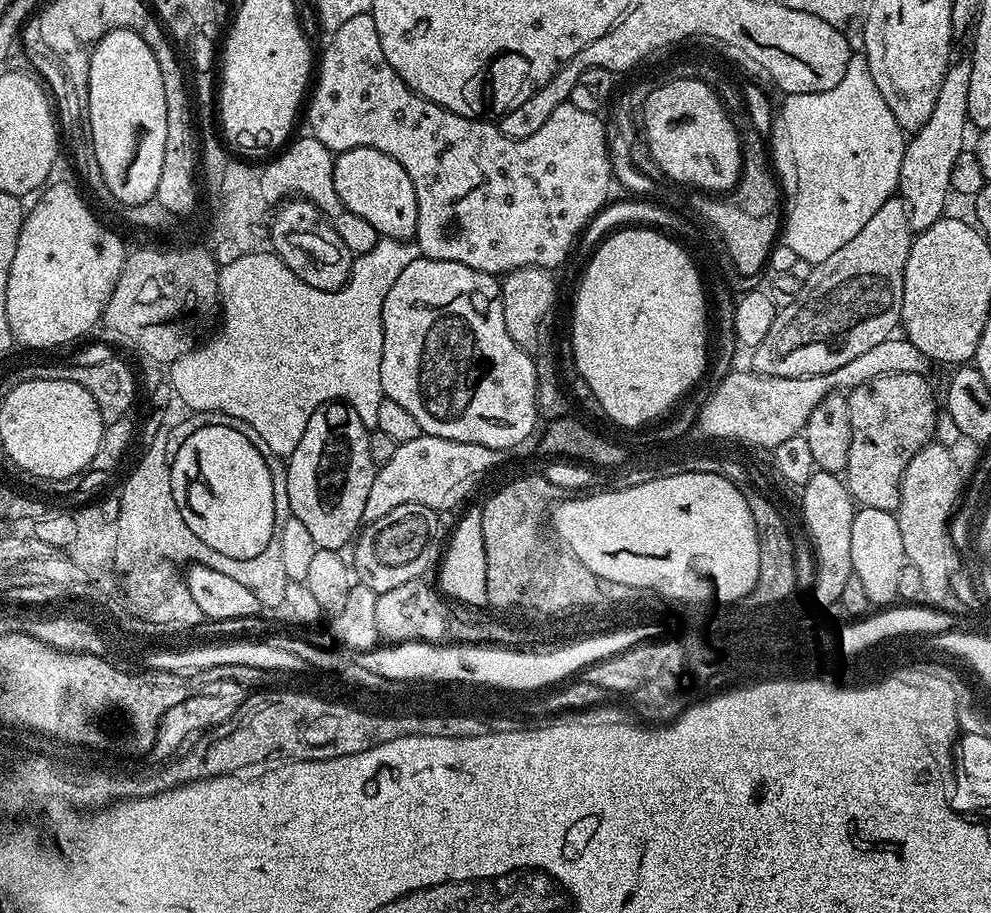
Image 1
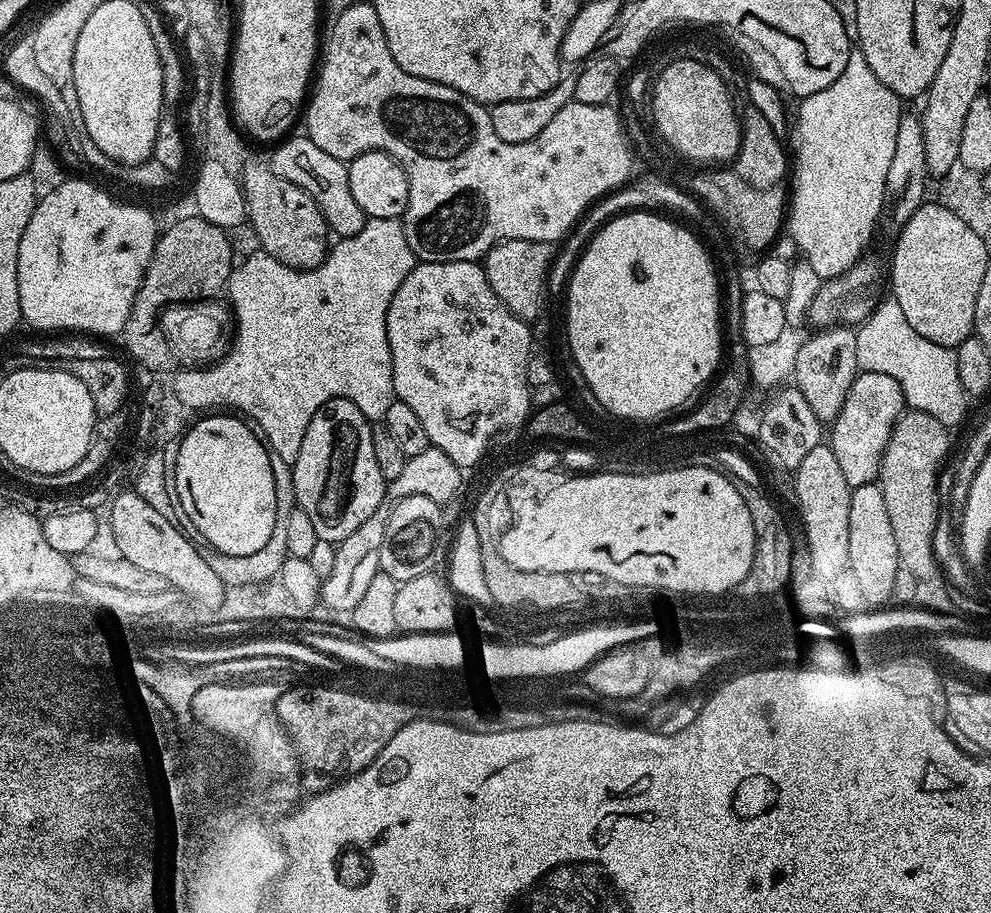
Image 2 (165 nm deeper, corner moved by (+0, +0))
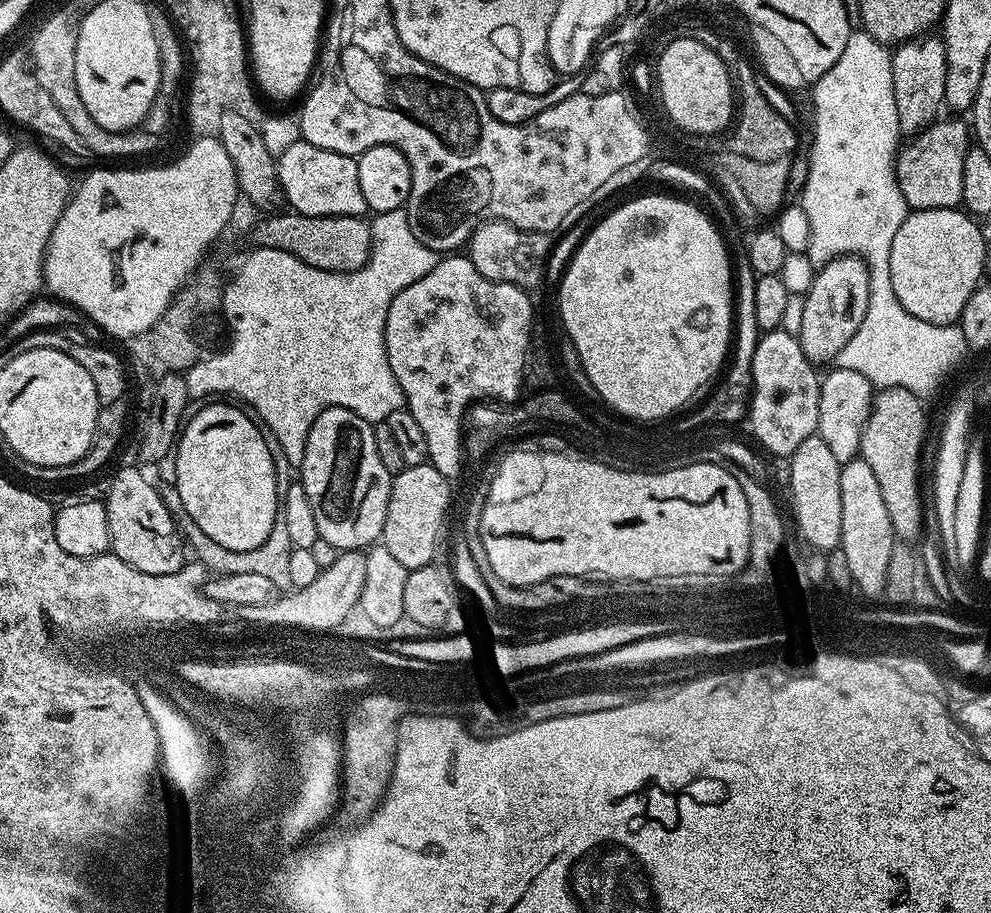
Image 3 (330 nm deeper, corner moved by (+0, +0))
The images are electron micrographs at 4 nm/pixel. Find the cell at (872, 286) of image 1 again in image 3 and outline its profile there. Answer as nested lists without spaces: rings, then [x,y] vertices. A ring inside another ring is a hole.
[[[925,34],[915,40],[905,40],[892,52],[892,73],[900,130],[905,137],[911,138],[930,127],[941,115],[940,108],[945,107],[946,50],[943,39],[936,34]]]

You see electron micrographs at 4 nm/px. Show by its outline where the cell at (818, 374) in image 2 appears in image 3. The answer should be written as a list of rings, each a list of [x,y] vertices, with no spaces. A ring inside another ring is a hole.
[[[837,256],[823,265],[808,288],[808,297],[800,308],[800,332],[798,339],[806,358],[813,365],[821,366],[835,361],[836,355],[858,334],[862,318],[866,318],[866,306],[870,302],[870,278],[868,268],[858,256]]]

